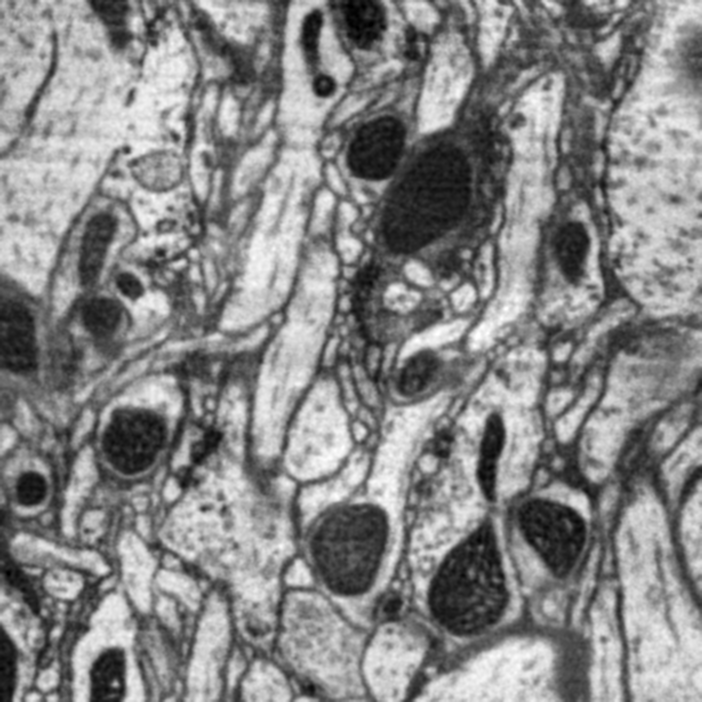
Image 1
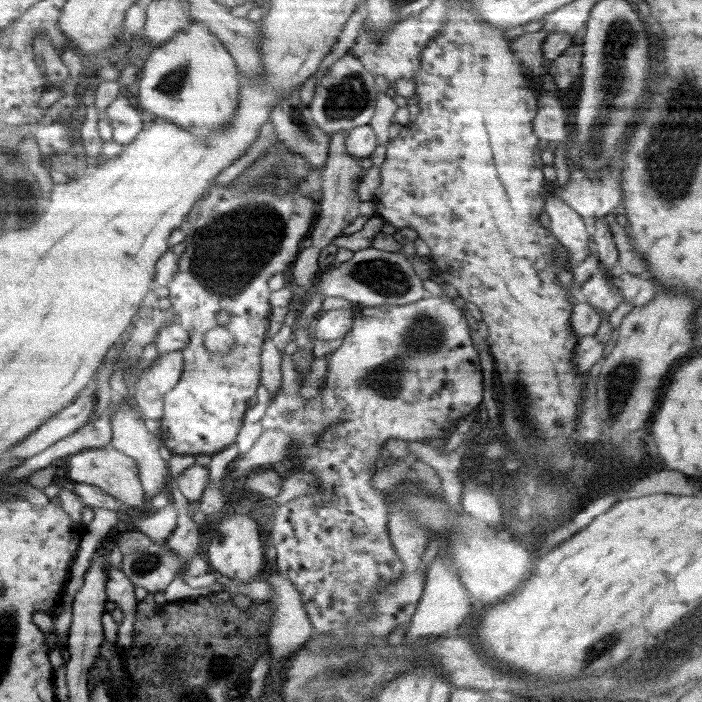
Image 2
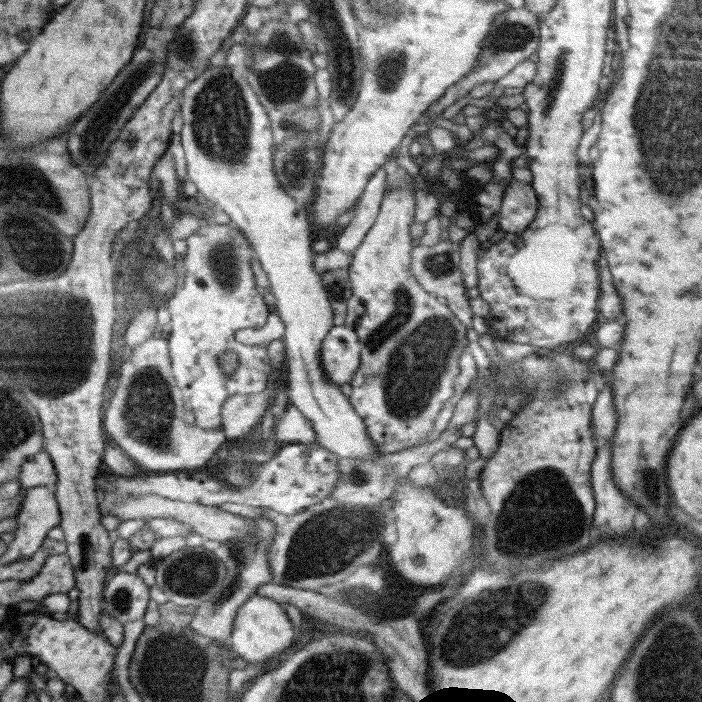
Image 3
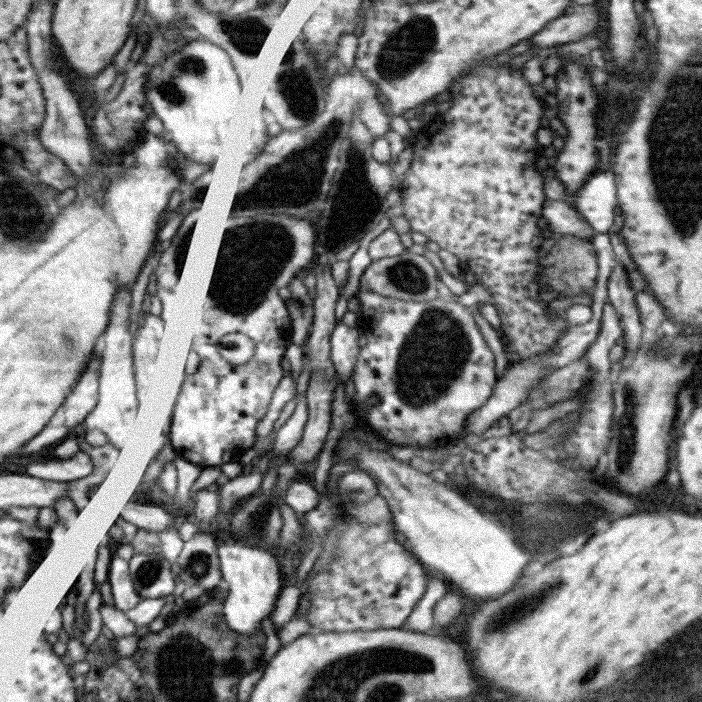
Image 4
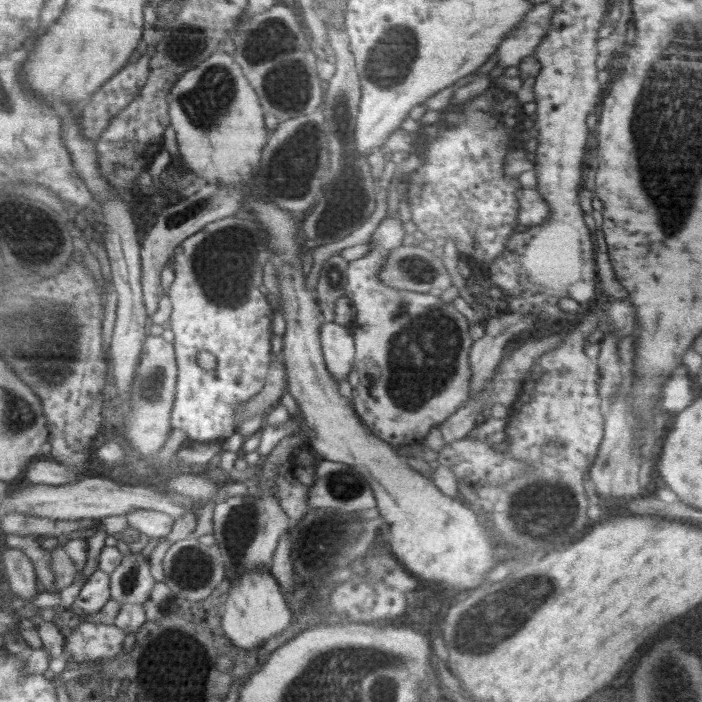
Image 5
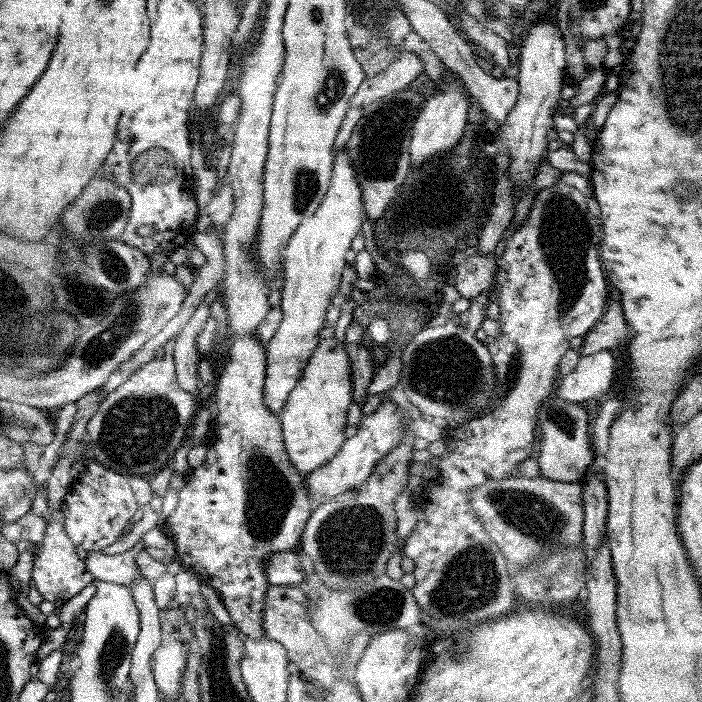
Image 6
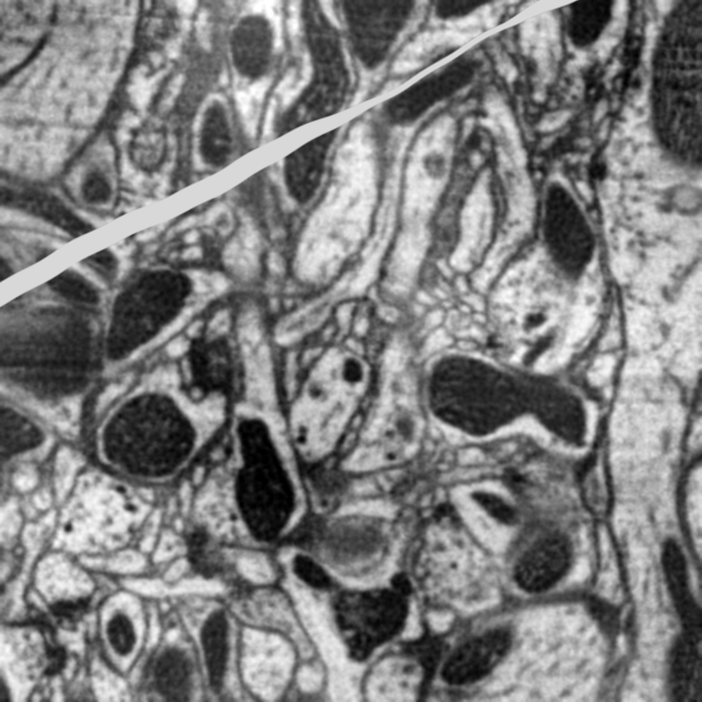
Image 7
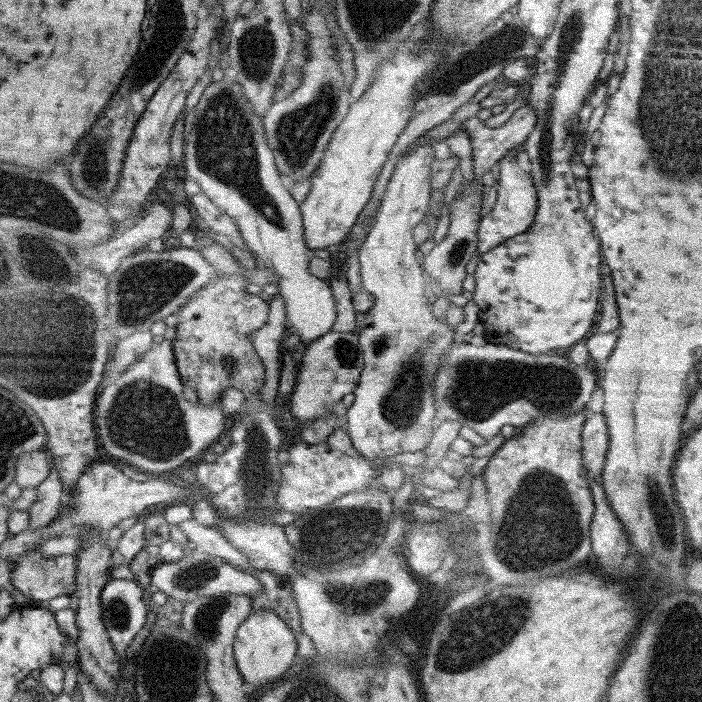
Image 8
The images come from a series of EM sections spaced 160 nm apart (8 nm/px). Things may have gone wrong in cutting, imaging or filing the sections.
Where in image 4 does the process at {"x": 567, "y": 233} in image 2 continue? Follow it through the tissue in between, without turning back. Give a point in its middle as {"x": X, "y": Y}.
{"x": 562, "y": 219}

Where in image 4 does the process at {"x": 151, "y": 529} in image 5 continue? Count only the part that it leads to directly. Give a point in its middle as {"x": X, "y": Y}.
{"x": 153, "y": 518}

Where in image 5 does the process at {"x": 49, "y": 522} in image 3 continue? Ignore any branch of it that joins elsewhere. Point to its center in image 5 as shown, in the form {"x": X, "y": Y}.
{"x": 21, "y": 572}

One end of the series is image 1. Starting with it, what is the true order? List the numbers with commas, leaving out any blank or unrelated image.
1, 6, 7, 8, 3, 5, 4, 2

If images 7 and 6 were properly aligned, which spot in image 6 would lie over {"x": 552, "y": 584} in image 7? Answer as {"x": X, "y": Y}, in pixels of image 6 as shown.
{"x": 547, "y": 575}

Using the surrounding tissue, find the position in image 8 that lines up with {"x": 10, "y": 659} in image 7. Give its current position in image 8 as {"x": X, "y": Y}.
{"x": 4, "y": 647}

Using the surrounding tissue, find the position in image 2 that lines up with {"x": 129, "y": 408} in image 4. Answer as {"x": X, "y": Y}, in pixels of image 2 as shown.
{"x": 140, "y": 413}

